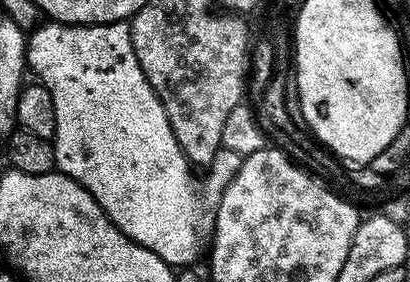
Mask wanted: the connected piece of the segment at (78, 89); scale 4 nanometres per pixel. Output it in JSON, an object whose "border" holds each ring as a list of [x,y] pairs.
{"border":[[[115,20],[111,24],[60,24],[58,22],[43,22],[27,36],[27,68],[35,71],[38,83],[44,84],[53,94],[53,106],[57,110],[57,130],[55,131],[55,166],[60,172],[64,172],[69,178],[73,178],[93,197],[101,206],[101,210],[130,238],[134,244],[145,246],[153,250],[166,264],[180,266],[179,264],[191,264],[199,255],[204,255],[209,244],[209,237],[215,231],[215,211],[219,208],[219,197],[229,186],[229,182],[237,174],[241,163],[241,157],[233,154],[233,150],[223,148],[215,156],[215,161],[206,169],[207,177],[200,182],[194,176],[193,166],[188,162],[187,156],[181,150],[177,138],[173,134],[173,126],[169,126],[169,118],[165,114],[165,106],[157,98],[153,86],[145,78],[141,70],[141,62],[137,62],[137,54],[133,54],[133,38],[131,37],[130,23]]]}

